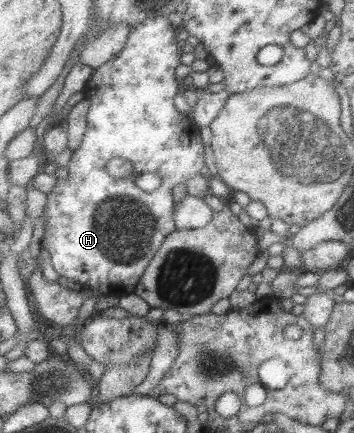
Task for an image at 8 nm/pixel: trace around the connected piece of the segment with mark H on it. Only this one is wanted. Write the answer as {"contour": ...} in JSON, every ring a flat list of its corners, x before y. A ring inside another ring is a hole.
{"contour":[[159,16,133,24,131,29,129,42,121,55,94,70,87,83,84,95,92,103,88,113,88,130,83,144,67,164,69,175,65,179,59,178,47,194,45,233,41,243,51,254,54,268,60,275,73,279,78,287,99,290,103,296,118,298,135,294,140,279,164,241,178,230,173,189,179,183,187,183,193,175,211,178,205,165,205,143,199,126,189,113,181,113,173,103,173,99,184,90,182,81,175,77,175,69,182,65,183,49,177,45,182,35,181,27,173,27,168,16],[115,158,125,158,134,163,131,177,119,179,108,170,108,163],[147,172,157,173,163,178,161,189,147,193,134,184,135,176]]}

